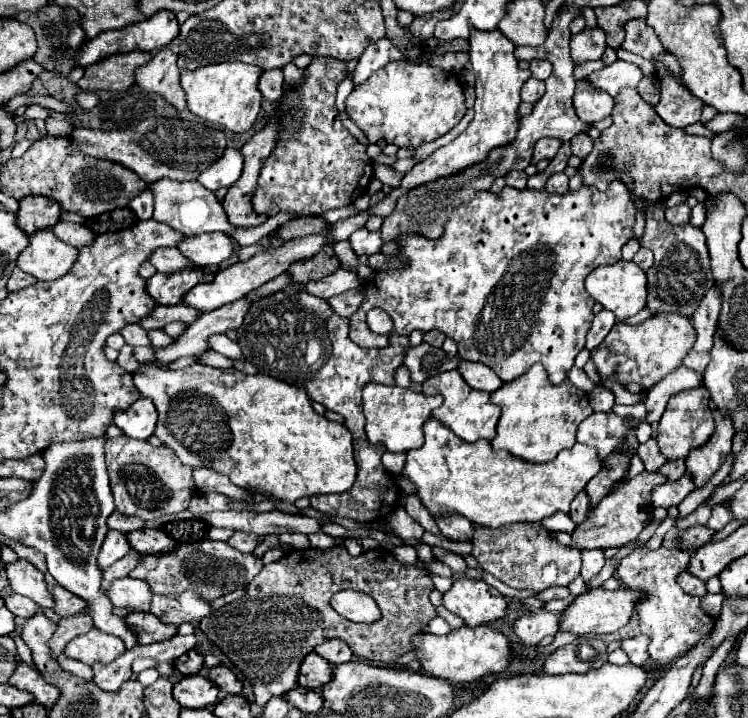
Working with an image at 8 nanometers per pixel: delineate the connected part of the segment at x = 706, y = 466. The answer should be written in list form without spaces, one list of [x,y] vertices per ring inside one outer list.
[[[718,412],[716,432],[712,434],[712,440],[708,440],[708,444],[704,444],[700,452],[692,452],[692,456],[688,456],[686,460],[686,472],[692,476],[696,490],[706,486],[706,482],[710,482],[710,478],[718,472],[722,462],[726,462],[732,448],[732,436],[732,424],[728,424],[728,420],[724,420],[724,416],[720,416]]]

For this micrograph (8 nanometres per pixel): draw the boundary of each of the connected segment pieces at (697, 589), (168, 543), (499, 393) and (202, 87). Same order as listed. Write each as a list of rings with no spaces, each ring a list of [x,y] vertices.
[[[682,572],[682,574],[678,576],[678,584],[682,586],[684,592],[688,592],[688,594],[692,594],[692,596],[702,598],[702,596],[706,594],[704,582],[702,582],[702,580],[696,580],[696,576],[688,576],[688,572]]]
[[[142,528],[128,532],[126,538],[130,546],[140,554],[162,554],[162,552],[172,552],[172,548],[176,548],[176,542],[168,538],[162,530]]]
[[[534,364],[520,380],[506,382],[502,388],[490,394],[490,400],[502,408],[496,438],[492,440],[492,450],[506,450],[512,456],[532,464],[550,462],[560,450],[572,448],[576,444],[578,424],[592,414],[588,396],[580,392],[570,380],[552,386],[542,364]]]
[[[226,62],[204,66],[192,72],[182,72],[180,82],[186,92],[188,110],[202,120],[216,122],[230,132],[246,132],[254,126],[256,116],[260,112],[260,90],[256,80],[260,78],[262,68],[244,64],[244,62]]]

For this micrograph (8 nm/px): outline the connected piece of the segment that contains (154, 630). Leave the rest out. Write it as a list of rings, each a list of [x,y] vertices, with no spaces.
[[[130,612],[126,616],[126,626],[132,628],[132,632],[138,634],[140,644],[152,644],[152,642],[162,642],[168,640],[176,634],[176,626],[160,622],[152,614],[142,614],[142,612]]]

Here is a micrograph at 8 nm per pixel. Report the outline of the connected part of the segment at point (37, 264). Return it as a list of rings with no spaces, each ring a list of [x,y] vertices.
[[[44,228],[30,236],[30,242],[20,252],[16,264],[36,280],[56,280],[70,270],[76,254],[78,248],[64,244],[50,228]]]

